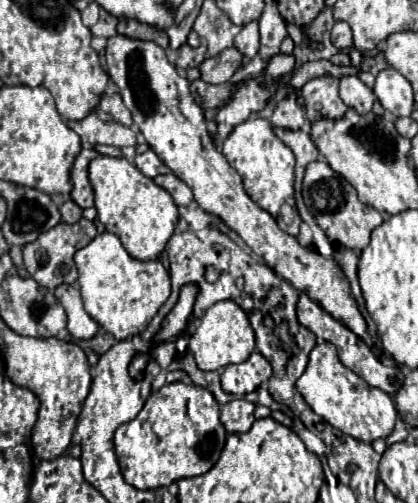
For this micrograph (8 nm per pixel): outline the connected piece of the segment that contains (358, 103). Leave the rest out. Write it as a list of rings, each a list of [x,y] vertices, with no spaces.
[[[348,75],[340,79],[340,99],[358,113],[368,113],[374,103],[374,93],[356,75]]]

